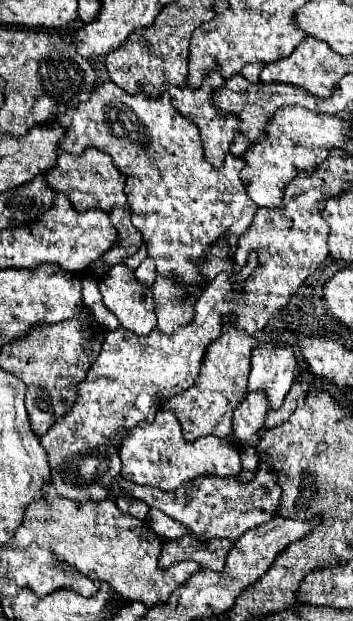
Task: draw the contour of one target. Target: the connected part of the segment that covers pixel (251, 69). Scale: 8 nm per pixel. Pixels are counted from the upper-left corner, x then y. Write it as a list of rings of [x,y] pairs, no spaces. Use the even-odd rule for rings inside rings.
[[[251,62],[241,72],[243,72],[243,76],[247,76],[249,82],[255,82],[255,80],[259,82],[259,74],[263,68],[265,68],[265,62]]]

